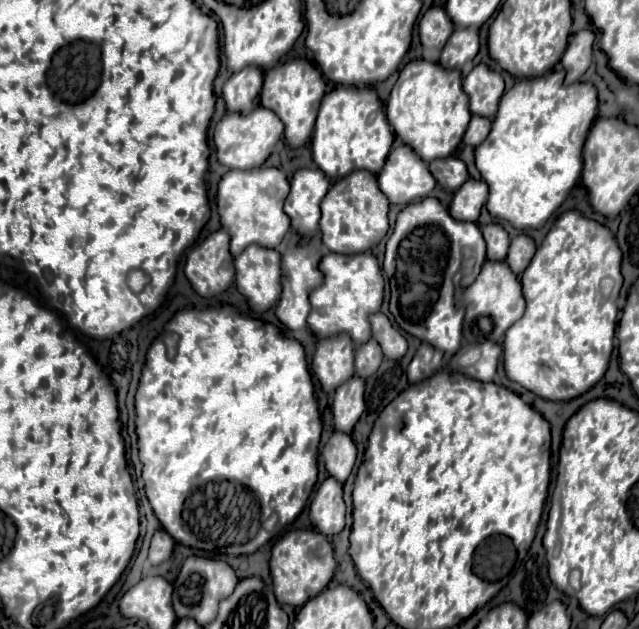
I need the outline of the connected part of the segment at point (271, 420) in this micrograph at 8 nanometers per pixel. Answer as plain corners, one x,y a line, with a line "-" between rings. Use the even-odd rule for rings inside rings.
222,304
216,308
186,308
178,310
170,322
164,326
164,336
154,342
146,354
146,364
142,368
140,384
136,390
136,434
138,434
138,448
140,448
140,460
144,464
142,480
146,498
164,526
164,530
184,546
200,548
214,554
250,554
258,546
266,544
272,536
280,534
304,508
316,478
318,478
318,442
320,442
322,422
318,404
314,400
314,384
308,372
304,348
284,336
278,326
270,322
262,322
258,318
244,316
230,304

